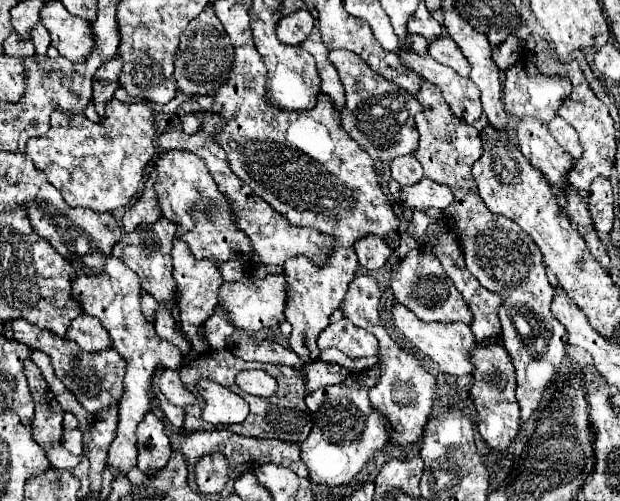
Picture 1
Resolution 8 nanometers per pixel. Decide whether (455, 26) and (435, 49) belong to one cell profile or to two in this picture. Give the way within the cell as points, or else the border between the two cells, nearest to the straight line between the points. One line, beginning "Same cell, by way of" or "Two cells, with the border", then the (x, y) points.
Two cells, with the border (444, 34), (452, 38), (458, 45), (458, 48), (460, 48), (461, 53), (467, 58), (469, 65), (471, 65), (469, 77)

